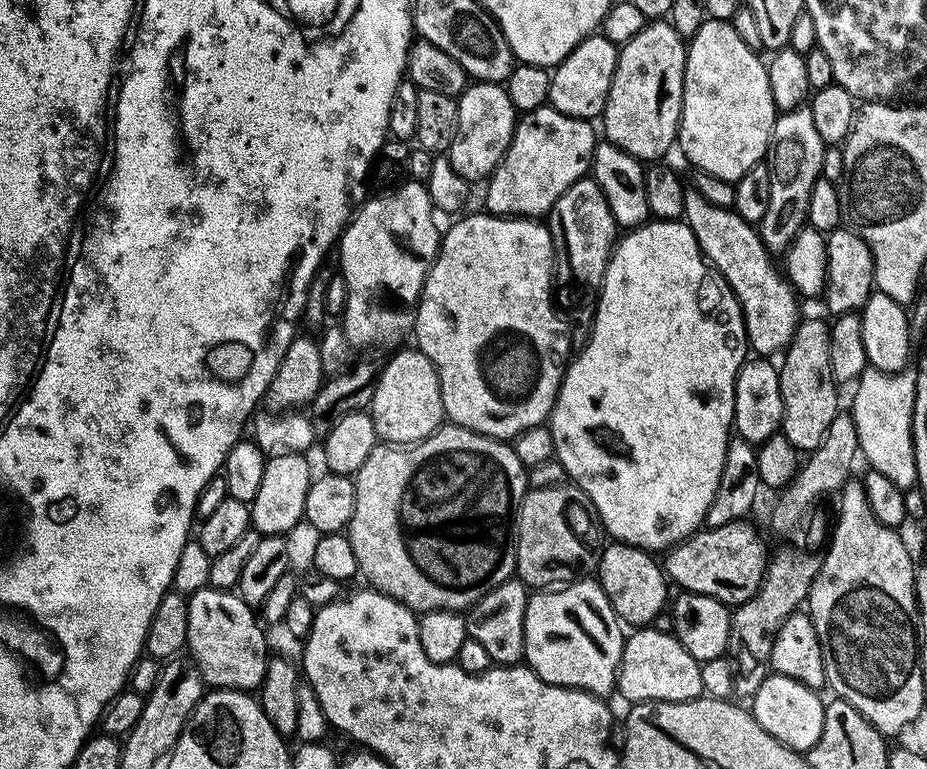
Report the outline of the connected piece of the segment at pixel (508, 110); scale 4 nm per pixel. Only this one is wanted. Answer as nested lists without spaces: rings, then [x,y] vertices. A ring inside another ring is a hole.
[[[483,82],[473,83],[459,96],[458,103],[458,134],[450,153],[451,171],[462,174],[462,178],[469,182],[487,181],[506,158],[512,139],[516,137],[517,110],[507,87]]]

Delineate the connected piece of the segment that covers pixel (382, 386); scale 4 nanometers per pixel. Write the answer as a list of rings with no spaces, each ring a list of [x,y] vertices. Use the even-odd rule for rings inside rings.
[[[414,348],[406,350],[385,365],[370,407],[370,415],[379,439],[390,446],[415,446],[428,440],[443,427],[446,417],[441,380],[437,368],[424,352]]]

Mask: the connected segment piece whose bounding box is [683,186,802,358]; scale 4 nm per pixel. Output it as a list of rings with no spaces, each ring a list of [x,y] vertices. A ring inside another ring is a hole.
[[[694,186],[684,193],[683,223],[694,230],[694,238],[698,238],[702,254],[734,290],[744,311],[751,351],[760,358],[779,357],[791,346],[796,329],[800,327],[801,301],[781,269],[772,265],[774,256],[765,244],[763,235],[733,209],[706,202],[706,198]]]

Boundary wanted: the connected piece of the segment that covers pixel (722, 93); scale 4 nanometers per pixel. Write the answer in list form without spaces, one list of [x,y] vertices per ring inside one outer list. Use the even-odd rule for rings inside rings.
[[[709,19],[690,40],[688,65],[684,79],[684,117],[680,123],[679,151],[688,155],[693,169],[714,174],[727,184],[735,185],[754,166],[765,163],[774,143],[772,131],[778,109],[770,90],[768,64],[760,61],[761,53],[742,42],[732,22]]]

